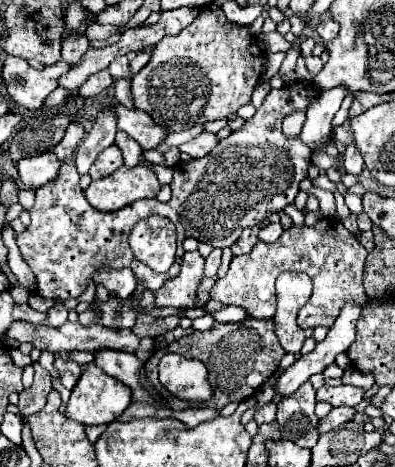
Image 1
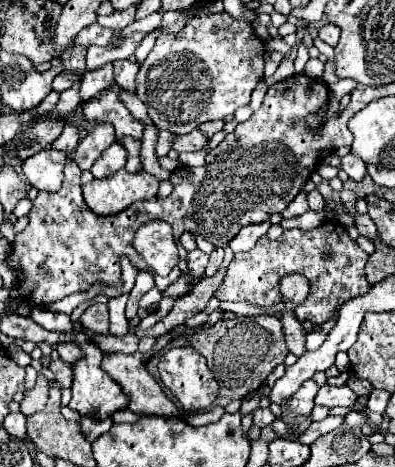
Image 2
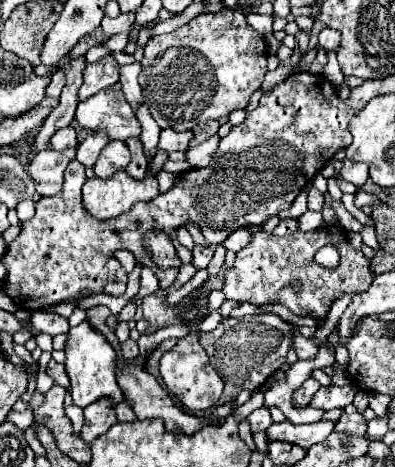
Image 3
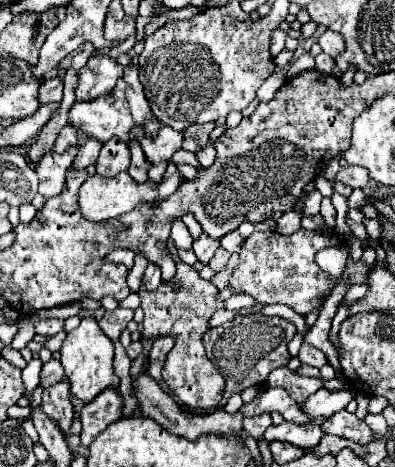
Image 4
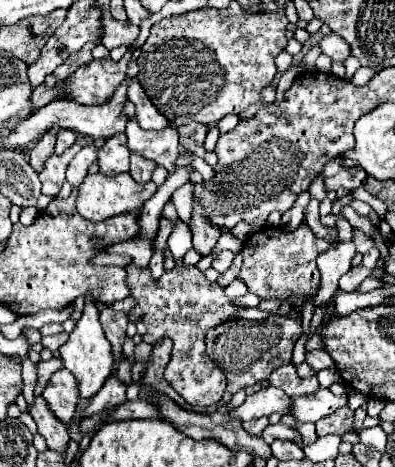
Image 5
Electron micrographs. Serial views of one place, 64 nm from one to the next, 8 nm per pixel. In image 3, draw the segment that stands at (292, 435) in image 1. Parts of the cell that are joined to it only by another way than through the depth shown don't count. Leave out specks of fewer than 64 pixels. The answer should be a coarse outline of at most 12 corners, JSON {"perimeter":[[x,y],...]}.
{"perimeter":[[314,378],[294,392],[292,404],[306,408],[320,384]]}

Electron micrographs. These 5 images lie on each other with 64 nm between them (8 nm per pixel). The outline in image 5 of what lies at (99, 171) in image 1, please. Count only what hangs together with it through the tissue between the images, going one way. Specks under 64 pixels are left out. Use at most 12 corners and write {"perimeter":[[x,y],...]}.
{"perimeter":[[124,134],[98,150],[106,176],[128,172],[130,152]]}

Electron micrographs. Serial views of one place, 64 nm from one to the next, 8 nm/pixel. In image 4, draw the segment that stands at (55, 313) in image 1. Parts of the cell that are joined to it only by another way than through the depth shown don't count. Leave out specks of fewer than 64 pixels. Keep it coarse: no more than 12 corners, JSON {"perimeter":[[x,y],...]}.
{"perimeter":[[64,320],[36,322],[36,334],[54,336],[64,330]]}

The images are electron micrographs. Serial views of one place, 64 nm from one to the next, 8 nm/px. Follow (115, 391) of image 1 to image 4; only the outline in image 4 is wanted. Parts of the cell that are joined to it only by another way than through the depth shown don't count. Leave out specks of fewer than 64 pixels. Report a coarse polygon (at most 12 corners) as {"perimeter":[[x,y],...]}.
{"perimeter":[[94,318],[60,352],[70,392],[84,404],[118,390],[114,344]]}

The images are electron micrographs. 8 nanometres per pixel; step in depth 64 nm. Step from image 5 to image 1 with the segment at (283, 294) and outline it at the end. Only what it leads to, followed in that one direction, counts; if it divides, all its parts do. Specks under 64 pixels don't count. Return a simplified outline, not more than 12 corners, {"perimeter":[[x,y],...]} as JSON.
{"perimeter":[[340,220],[234,256],[210,298],[272,318],[276,276],[306,272],[302,330],[368,302],[366,248]]}

